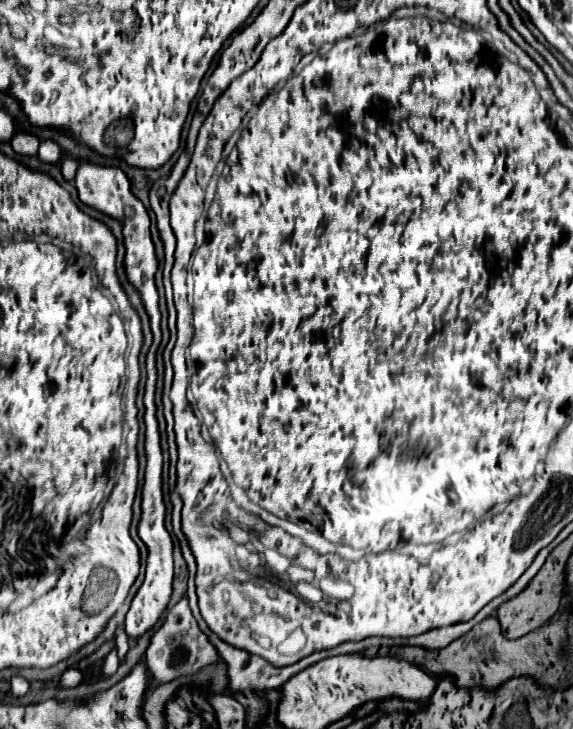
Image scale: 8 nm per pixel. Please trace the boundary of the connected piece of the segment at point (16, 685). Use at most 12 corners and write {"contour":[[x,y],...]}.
{"contour":[[22,676],[10,680],[14,696],[26,696],[30,690],[30,682]]}

